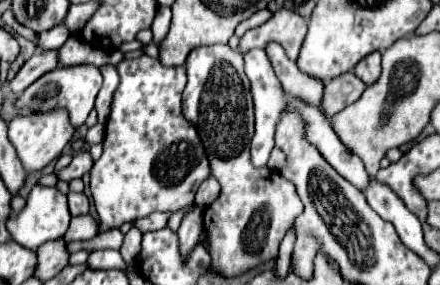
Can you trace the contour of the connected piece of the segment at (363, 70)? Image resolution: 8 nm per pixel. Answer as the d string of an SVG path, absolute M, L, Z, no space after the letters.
M373 51L371 55L367 55L367 59L361 59L355 65L355 75L359 79L363 79L365 85L371 85L377 81L377 77L381 75L381 53Z

